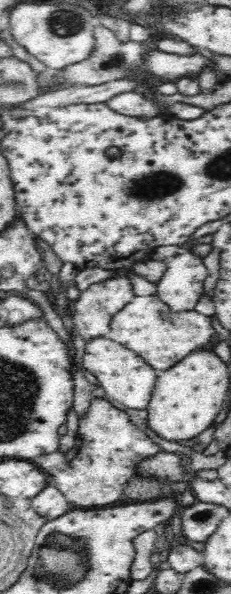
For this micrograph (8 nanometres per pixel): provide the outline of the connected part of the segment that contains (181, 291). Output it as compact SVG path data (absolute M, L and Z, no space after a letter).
M159 247L153 259L163 259L167 271L156 284L156 294L173 310L193 310L204 294L208 269L201 255L184 247Z

